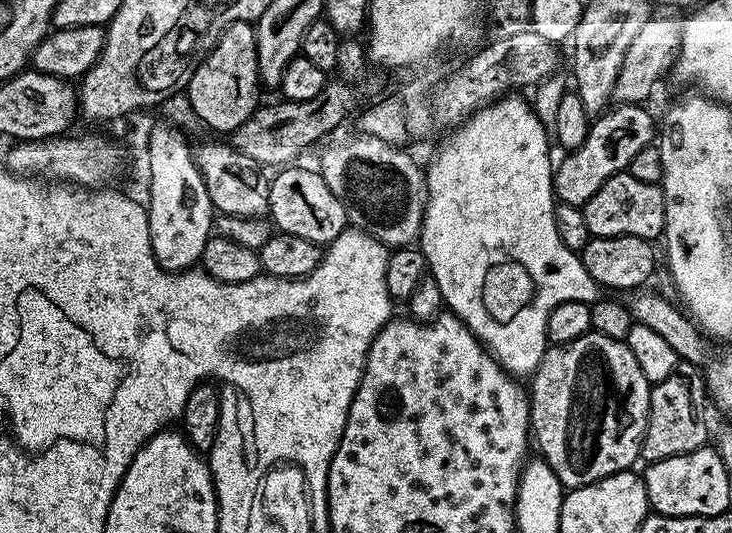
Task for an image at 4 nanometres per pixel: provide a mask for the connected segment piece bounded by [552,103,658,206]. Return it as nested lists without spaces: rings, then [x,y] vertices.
[[[617,103],[589,123],[586,142],[571,149],[565,155],[568,157],[561,164],[559,161],[552,173],[552,191],[561,205],[582,206],[590,202],[608,180],[615,180],[617,174],[628,170],[643,148],[653,143],[658,124],[652,121],[646,109],[639,104]]]

